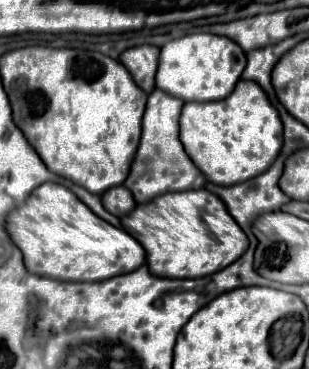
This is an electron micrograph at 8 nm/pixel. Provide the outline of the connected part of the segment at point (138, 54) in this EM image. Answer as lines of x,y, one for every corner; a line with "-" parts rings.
135,46
121,54
121,64
129,70
137,86
151,94
155,90
159,48
157,46

